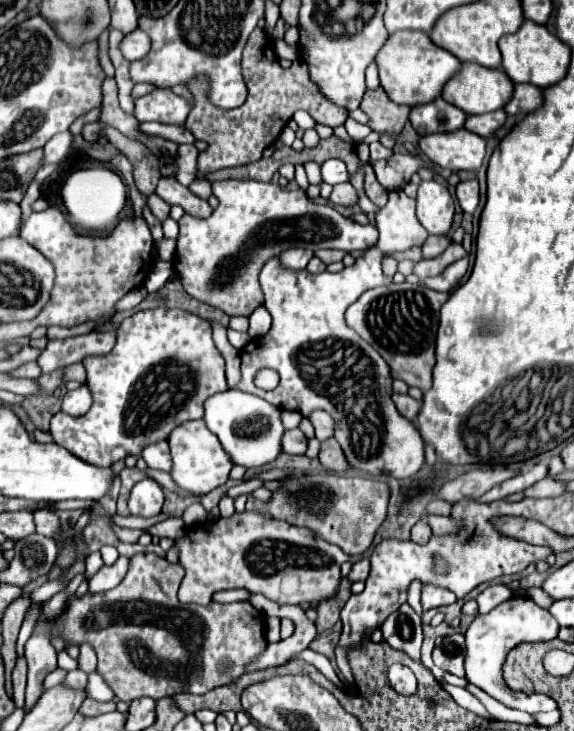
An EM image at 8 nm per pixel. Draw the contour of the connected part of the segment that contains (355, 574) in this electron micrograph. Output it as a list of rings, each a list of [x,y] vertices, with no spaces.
[[[365,557],[359,559],[359,561],[355,561],[353,567],[351,567],[351,573],[349,573],[349,581],[351,581],[351,583],[355,583],[355,581],[365,581],[367,575],[369,575],[369,569],[371,569],[371,565],[369,565],[369,561],[367,561]]]

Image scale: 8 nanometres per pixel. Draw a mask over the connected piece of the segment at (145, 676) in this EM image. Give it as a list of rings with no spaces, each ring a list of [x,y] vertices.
[[[139,553],[129,561],[129,571],[125,579],[111,591],[69,597],[69,609],[57,619],[61,635],[73,645],[91,643],[95,647],[99,665],[97,671],[113,689],[115,697],[121,701],[133,701],[139,697],[171,697],[177,693],[203,695],[215,687],[233,683],[243,675],[247,661],[267,647],[265,639],[265,617],[251,603],[215,603],[207,607],[191,605],[181,607],[177,599],[177,589],[183,579],[183,567],[179,563],[169,563],[155,553]]]

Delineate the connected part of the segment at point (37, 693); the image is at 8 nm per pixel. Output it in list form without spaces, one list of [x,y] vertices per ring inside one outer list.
[[[33,633],[29,637],[29,641],[25,643],[25,659],[29,665],[25,707],[29,711],[43,693],[43,687],[41,687],[43,679],[58,667],[57,653],[51,645],[47,633]]]

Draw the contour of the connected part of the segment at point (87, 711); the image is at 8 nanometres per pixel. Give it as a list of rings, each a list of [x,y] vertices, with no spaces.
[[[85,699],[79,713],[83,715],[101,715],[101,713],[109,713],[109,711],[115,711],[115,701],[107,701],[107,703],[101,703],[101,701],[95,701],[95,699]]]

